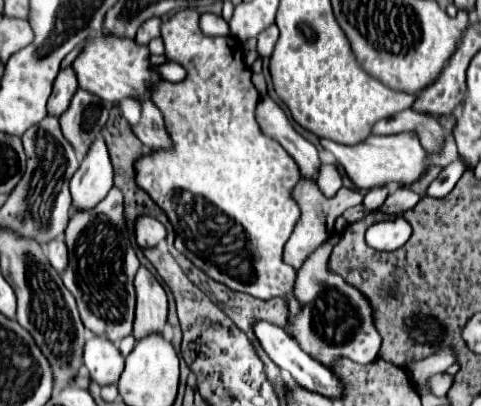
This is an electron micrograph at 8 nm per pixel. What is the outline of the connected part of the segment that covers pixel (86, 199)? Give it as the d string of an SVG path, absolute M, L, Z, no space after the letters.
M97 138L89 148L85 160L73 174L69 188L73 198L73 212L95 208L113 188L113 166L107 146L101 138Z

